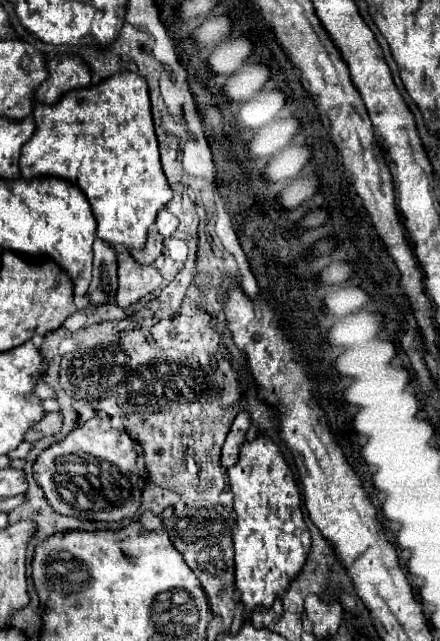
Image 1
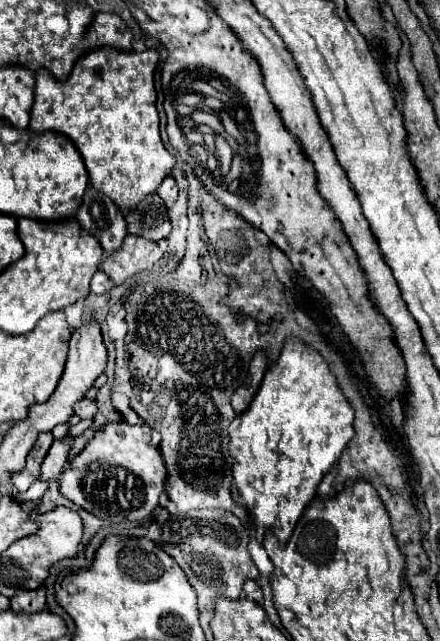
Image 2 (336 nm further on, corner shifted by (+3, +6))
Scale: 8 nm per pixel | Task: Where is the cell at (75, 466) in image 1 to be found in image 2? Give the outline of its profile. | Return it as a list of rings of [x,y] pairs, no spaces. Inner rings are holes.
[[[119,422],[103,426],[85,450],[65,466],[61,494],[101,520],[139,522],[157,508],[165,480],[167,468],[159,448],[151,446],[151,428]]]

